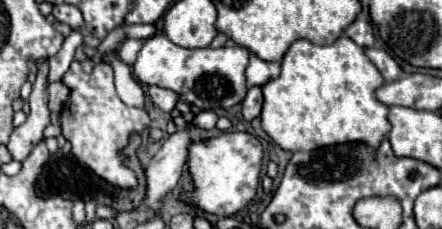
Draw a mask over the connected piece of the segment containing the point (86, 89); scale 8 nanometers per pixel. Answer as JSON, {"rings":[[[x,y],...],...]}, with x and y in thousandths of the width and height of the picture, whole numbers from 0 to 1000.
{"rings":[[[163,266],[140,362],[158,389],[158,424],[140,476],[140,590],[163,624],[163,668],[244,799],[262,817],[303,817],[308,764],[281,721],[276,659],[290,642],[303,581],[321,581],[339,555],[335,493],[312,467],[290,467],[267,424],[258,380],[258,301],[240,266],[217,275],[208,319],[190,319],[186,284]]]}

